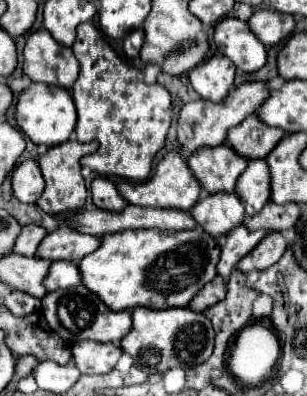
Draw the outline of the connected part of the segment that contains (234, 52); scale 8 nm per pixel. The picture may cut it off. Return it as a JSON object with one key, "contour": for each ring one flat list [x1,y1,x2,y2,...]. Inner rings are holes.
{"contour":[[223,18,213,36,217,48,233,60,241,72,257,72,267,62,267,50,251,32,249,24,239,18]]}

